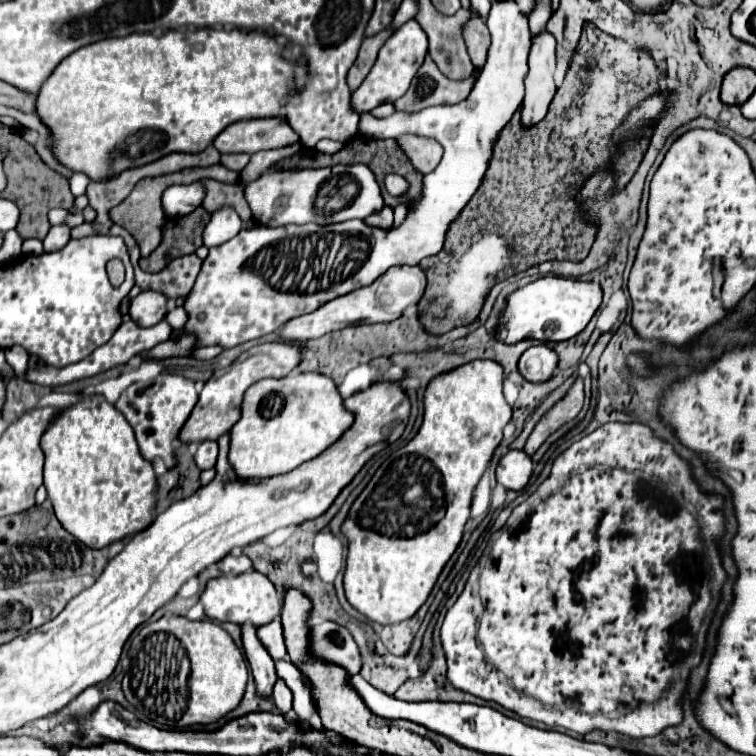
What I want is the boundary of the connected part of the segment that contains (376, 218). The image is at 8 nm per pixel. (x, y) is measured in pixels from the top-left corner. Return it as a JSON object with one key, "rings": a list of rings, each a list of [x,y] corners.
{"rings":[[[386,206],[382,212],[378,212],[378,214],[374,214],[374,216],[368,216],[364,222],[366,222],[368,226],[374,226],[374,228],[382,228],[382,230],[386,230],[386,228],[392,226],[392,220],[394,220],[394,212],[392,212],[390,206]]]}

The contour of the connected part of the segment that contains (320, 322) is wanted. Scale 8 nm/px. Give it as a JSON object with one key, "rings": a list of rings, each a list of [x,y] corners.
{"rings":[[[394,266],[388,272],[384,272],[374,284],[354,290],[350,294],[338,296],[330,302],[326,302],[324,306],[320,306],[318,310],[304,314],[304,316],[296,316],[292,320],[288,320],[282,330],[280,330],[280,338],[282,340],[296,340],[296,342],[306,342],[310,338],[320,338],[328,332],[334,330],[342,330],[346,326],[352,324],[360,324],[360,322],[390,322],[402,316],[402,312],[412,306],[418,304],[418,300],[422,298],[426,288],[426,276],[418,266]]]}

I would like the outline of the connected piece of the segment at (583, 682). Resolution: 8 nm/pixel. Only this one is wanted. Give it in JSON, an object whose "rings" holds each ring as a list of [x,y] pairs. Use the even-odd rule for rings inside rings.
{"rings":[[[608,422],[608,424],[602,424],[592,434],[584,436],[582,440],[574,442],[568,450],[564,450],[554,460],[552,470],[556,470],[556,472],[550,474],[550,478],[544,480],[544,484],[548,484],[548,492],[534,492],[534,494],[530,494],[530,498],[526,498],[530,502],[526,518],[522,518],[522,520],[516,518],[514,522],[510,518],[506,522],[506,526],[502,526],[490,538],[488,544],[492,544],[492,546],[488,546],[490,550],[486,550],[482,554],[480,562],[478,562],[478,594],[476,594],[476,597],[472,593],[472,582],[468,578],[462,594],[458,596],[454,606],[446,612],[446,618],[444,618],[442,628],[440,628],[440,640],[442,640],[442,648],[444,648],[444,654],[446,654],[446,662],[448,662],[448,680],[456,690],[474,694],[474,696],[478,696],[482,700],[498,702],[506,710],[512,710],[512,712],[522,714],[524,718],[530,718],[530,720],[536,720],[536,722],[544,722],[549,728],[561,727],[568,731],[578,732],[578,734],[588,734],[592,730],[602,730],[602,732],[612,730],[612,732],[626,734],[630,738],[658,736],[664,728],[678,726],[682,722],[682,718],[684,718],[682,696],[684,696],[683,692],[687,680],[682,682],[682,676],[678,674],[680,672],[680,664],[678,664],[680,662],[680,650],[692,648],[692,638],[696,636],[698,630],[700,630],[698,642],[704,640],[711,620],[711,617],[707,616],[704,619],[704,616],[706,616],[712,601],[719,601],[721,588],[728,578],[722,566],[721,548],[719,547],[722,536],[726,534],[724,496],[702,492],[702,488],[694,480],[692,464],[688,460],[680,458],[676,454],[674,446],[668,444],[666,440],[662,440],[660,436],[656,436],[652,428],[648,428],[646,424],[636,424],[636,422],[628,422],[628,424]],[[594,464],[618,464],[622,468],[618,468],[618,466],[598,466],[598,468],[594,468]],[[688,503],[694,506],[693,509],[698,512],[698,518],[692,516],[684,508]],[[702,541],[704,548],[698,554],[702,554],[700,556],[702,560],[708,562],[710,569],[708,577],[710,578],[708,578],[708,582],[702,582],[694,590],[688,584],[678,582],[676,572],[672,568],[672,554],[678,554],[680,546],[684,546],[684,548],[692,546],[692,552],[696,552],[696,550],[702,548]]]}

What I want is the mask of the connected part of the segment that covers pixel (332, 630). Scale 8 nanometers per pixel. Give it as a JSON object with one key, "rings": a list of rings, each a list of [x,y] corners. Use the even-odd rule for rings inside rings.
{"rings":[[[322,622],[310,626],[310,654],[318,660],[342,666],[350,676],[360,672],[360,654],[352,634],[336,624],[336,622]]]}

